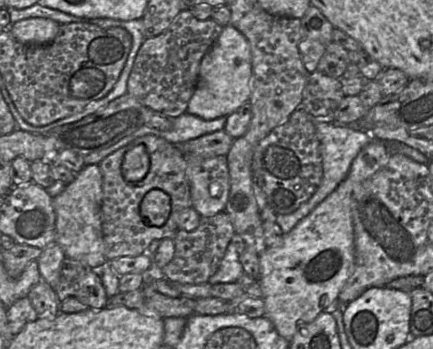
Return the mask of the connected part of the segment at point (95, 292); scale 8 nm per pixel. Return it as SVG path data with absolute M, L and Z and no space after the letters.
M86 269L85 274L79 274L74 279L61 278L53 289L61 303L68 297L75 297L91 309L107 307L109 297L99 270Z

